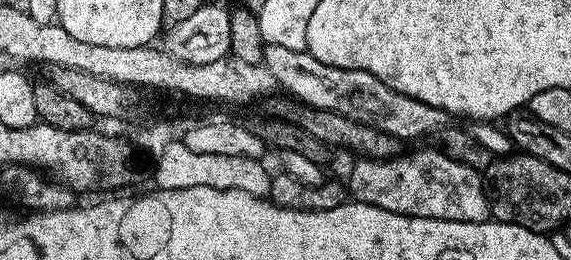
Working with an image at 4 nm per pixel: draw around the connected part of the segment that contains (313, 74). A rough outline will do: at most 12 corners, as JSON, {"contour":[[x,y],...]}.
{"contour":[[267,44],[277,88],[397,137],[448,121],[359,69]]}

